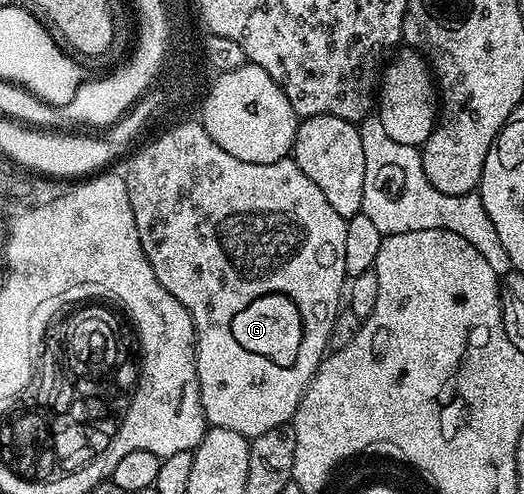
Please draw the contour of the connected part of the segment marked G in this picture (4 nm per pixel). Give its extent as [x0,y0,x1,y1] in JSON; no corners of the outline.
[125,121,349,439]

